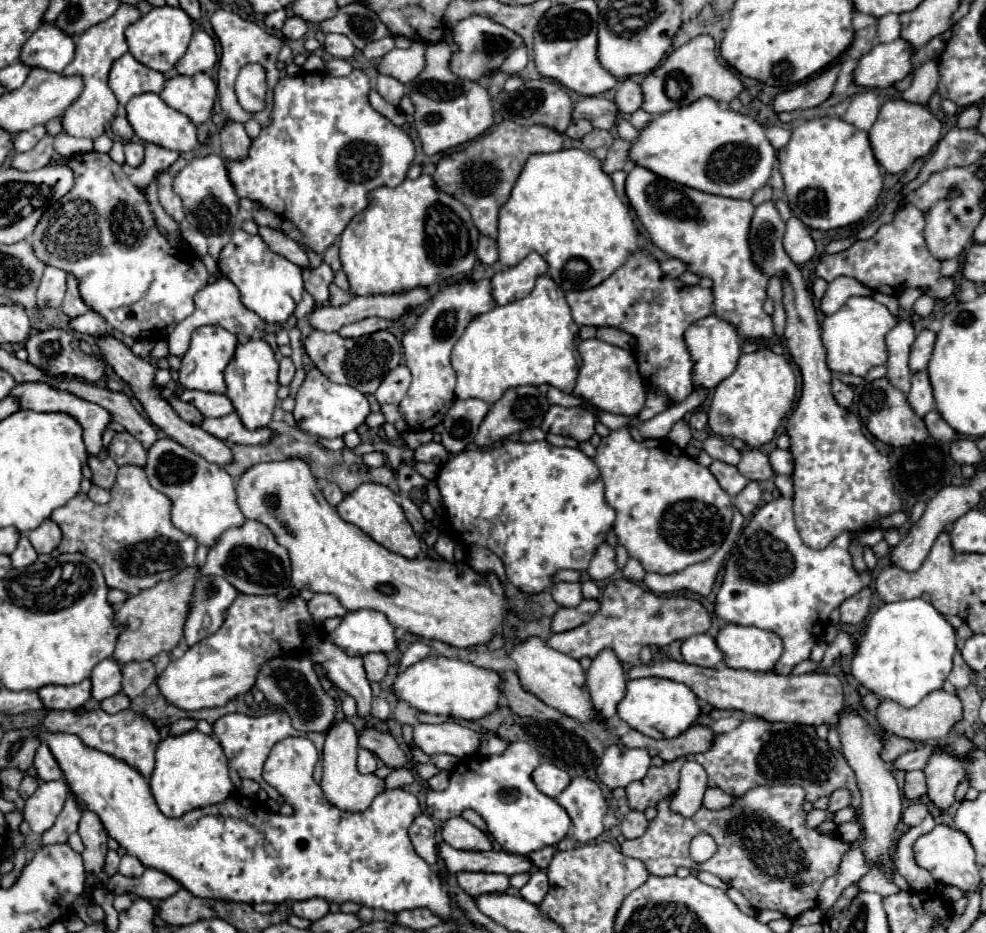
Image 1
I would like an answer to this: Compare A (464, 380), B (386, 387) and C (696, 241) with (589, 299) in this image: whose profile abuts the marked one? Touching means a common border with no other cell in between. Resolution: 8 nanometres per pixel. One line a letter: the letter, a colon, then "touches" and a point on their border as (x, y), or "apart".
A: touches (570, 311)
B: apart
C: touches (713, 300)

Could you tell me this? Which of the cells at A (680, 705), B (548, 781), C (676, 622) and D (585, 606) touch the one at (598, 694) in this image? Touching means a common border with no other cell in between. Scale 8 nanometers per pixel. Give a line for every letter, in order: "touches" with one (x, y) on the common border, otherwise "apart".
A: touches (623, 696)
B: apart
C: touches (613, 651)
D: apart

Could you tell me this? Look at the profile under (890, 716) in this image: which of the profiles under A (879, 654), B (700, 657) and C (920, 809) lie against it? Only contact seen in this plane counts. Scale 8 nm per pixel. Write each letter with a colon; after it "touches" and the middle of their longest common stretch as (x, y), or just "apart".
A: touches (914, 705)
B: apart
C: apart

